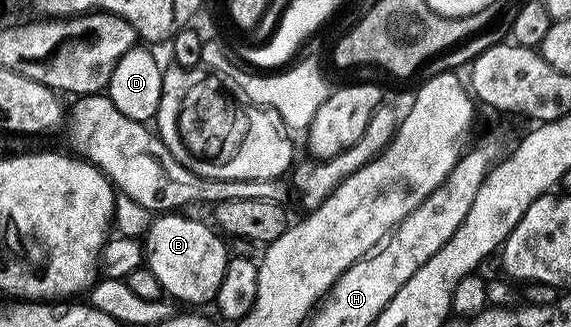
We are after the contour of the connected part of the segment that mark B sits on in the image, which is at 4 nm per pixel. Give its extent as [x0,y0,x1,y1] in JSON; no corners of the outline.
[145,213,229,304]

